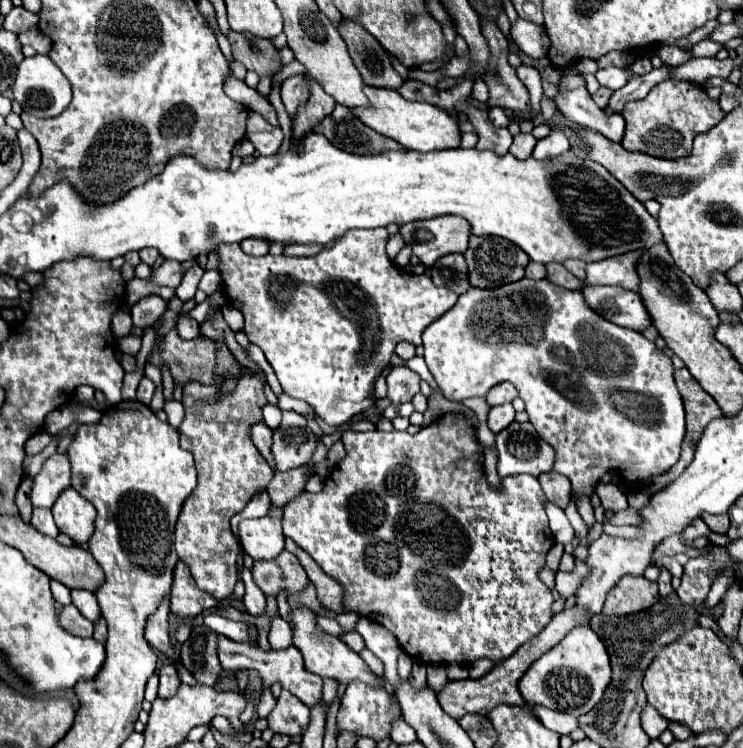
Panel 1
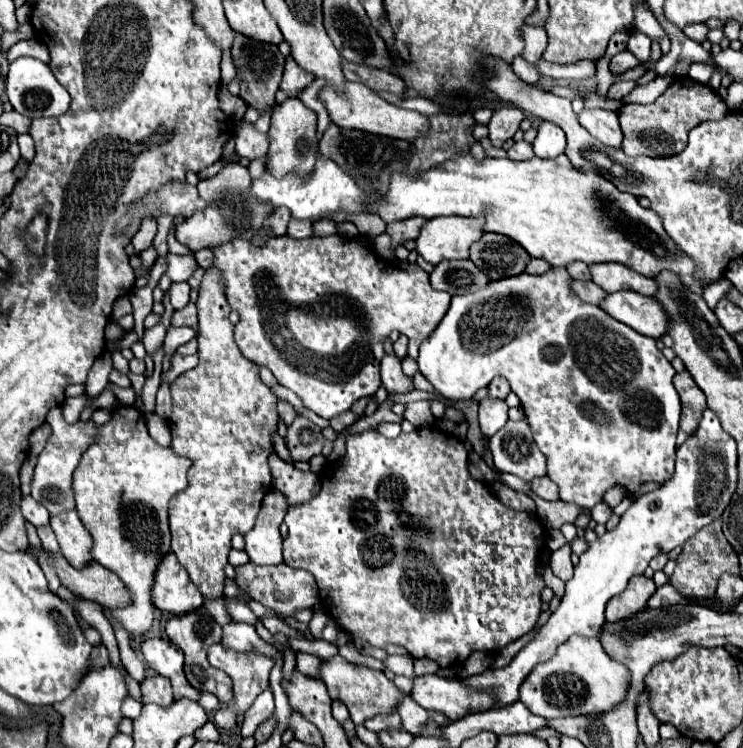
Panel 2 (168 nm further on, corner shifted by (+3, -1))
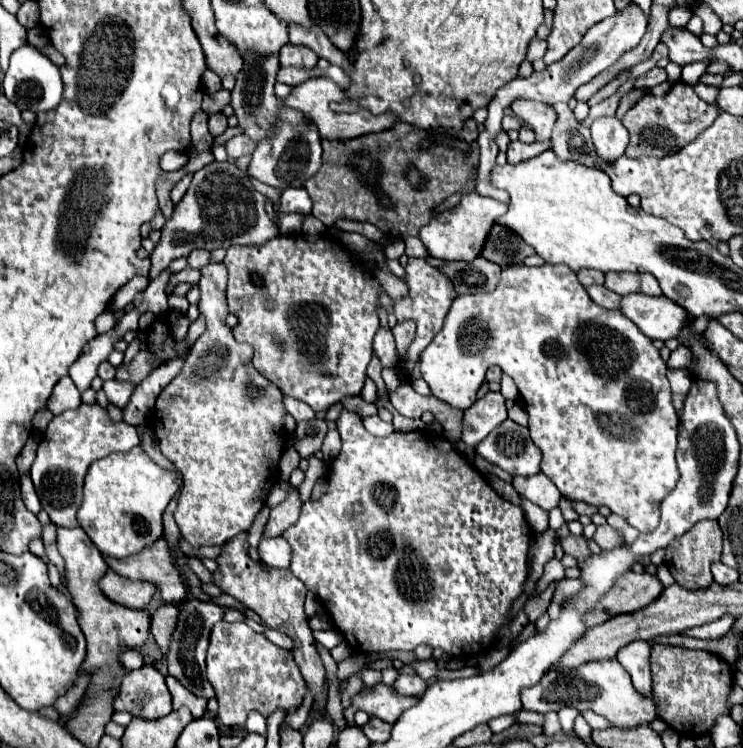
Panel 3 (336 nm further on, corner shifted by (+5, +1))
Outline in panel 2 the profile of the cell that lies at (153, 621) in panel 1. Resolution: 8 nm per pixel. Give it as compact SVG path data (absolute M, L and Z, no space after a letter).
M162 637L144 639L140 643L140 651L142 651L148 667L158 671L162 677L170 679L172 689L174 689L174 699L190 699L190 701L200 699L200 693L184 677L182 651L178 651L174 645L170 645L170 641L166 641Z

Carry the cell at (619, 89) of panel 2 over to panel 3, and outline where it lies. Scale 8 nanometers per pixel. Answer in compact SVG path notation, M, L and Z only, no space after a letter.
M654 67L654 69L652 69L652 71L648 71L646 75L638 77L638 79L634 81L634 87L636 87L636 89L642 89L642 87L652 89L652 87L656 87L656 85L664 83L664 81L666 81L666 71L664 71L664 69Z

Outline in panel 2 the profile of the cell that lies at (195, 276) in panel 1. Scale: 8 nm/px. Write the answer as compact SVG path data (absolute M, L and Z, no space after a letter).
M174 283L170 287L170 301L174 309L184 309L188 305L188 293L190 293L190 285L188 283Z

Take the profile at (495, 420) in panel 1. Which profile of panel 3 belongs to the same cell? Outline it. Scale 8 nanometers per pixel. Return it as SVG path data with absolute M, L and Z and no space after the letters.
M486 393L470 409L464 411L462 441L466 447L476 447L494 427L506 419L506 405L502 393Z

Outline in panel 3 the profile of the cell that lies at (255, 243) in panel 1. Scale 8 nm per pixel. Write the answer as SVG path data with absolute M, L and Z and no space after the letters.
M304 187L285 189L280 198L280 211L284 213L310 213L310 197Z

